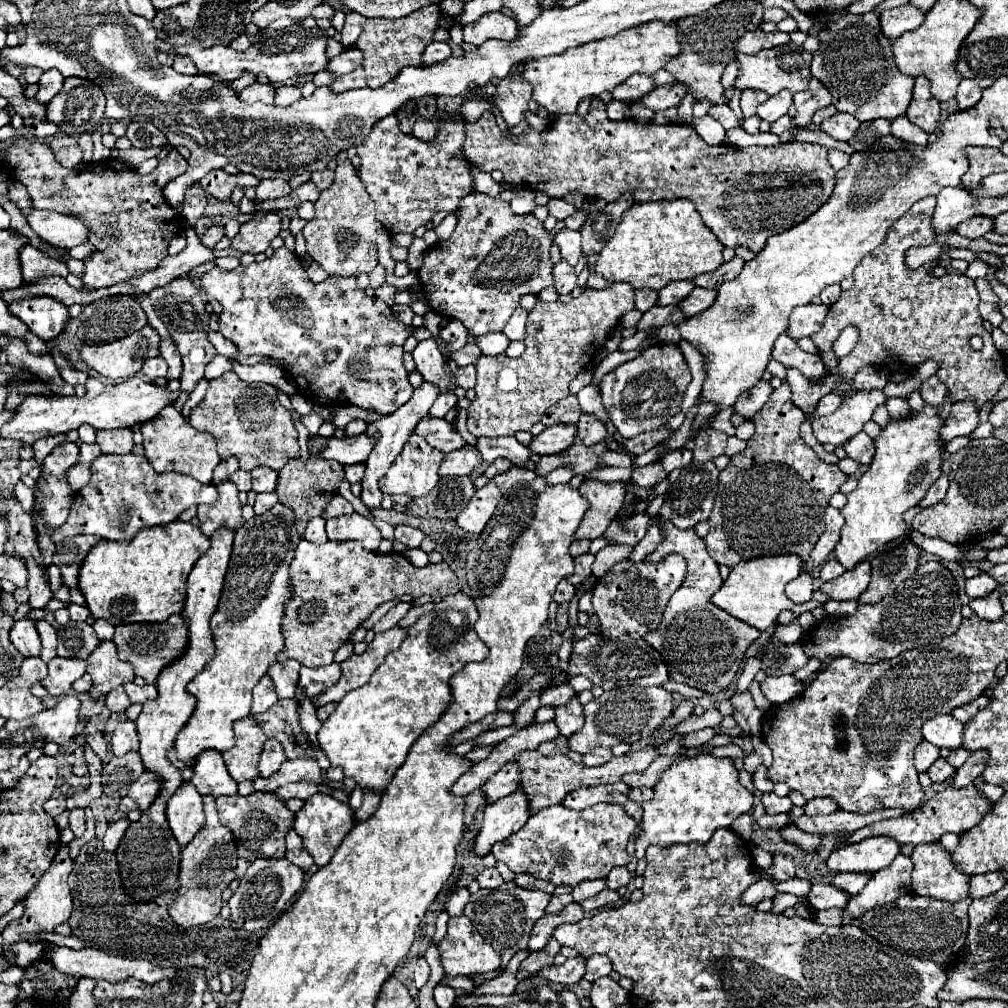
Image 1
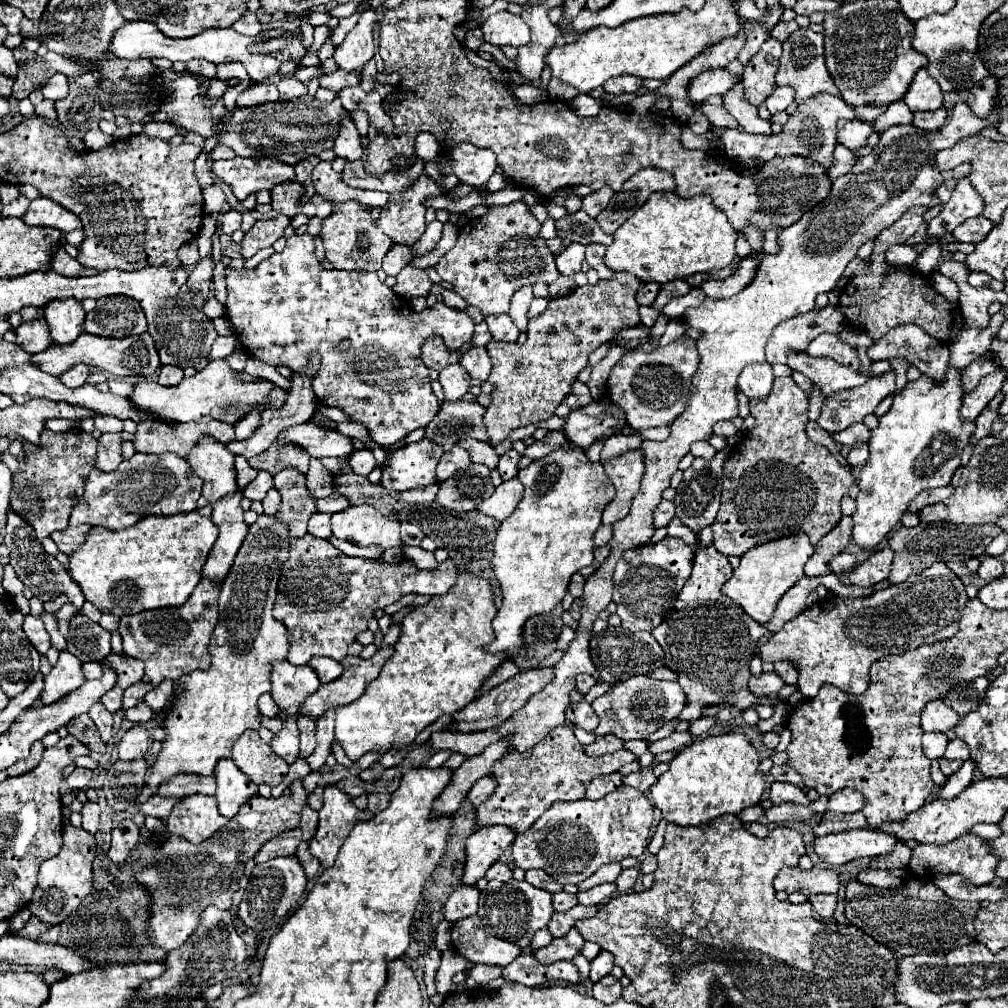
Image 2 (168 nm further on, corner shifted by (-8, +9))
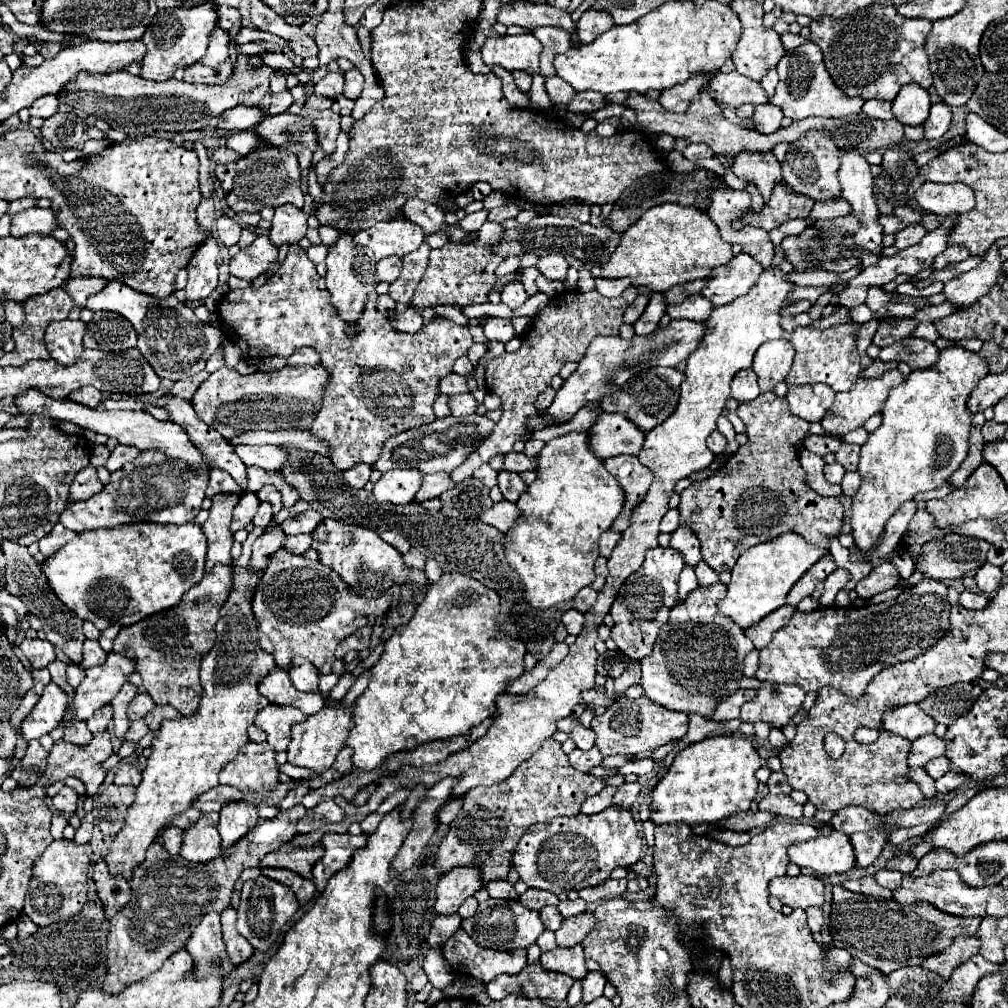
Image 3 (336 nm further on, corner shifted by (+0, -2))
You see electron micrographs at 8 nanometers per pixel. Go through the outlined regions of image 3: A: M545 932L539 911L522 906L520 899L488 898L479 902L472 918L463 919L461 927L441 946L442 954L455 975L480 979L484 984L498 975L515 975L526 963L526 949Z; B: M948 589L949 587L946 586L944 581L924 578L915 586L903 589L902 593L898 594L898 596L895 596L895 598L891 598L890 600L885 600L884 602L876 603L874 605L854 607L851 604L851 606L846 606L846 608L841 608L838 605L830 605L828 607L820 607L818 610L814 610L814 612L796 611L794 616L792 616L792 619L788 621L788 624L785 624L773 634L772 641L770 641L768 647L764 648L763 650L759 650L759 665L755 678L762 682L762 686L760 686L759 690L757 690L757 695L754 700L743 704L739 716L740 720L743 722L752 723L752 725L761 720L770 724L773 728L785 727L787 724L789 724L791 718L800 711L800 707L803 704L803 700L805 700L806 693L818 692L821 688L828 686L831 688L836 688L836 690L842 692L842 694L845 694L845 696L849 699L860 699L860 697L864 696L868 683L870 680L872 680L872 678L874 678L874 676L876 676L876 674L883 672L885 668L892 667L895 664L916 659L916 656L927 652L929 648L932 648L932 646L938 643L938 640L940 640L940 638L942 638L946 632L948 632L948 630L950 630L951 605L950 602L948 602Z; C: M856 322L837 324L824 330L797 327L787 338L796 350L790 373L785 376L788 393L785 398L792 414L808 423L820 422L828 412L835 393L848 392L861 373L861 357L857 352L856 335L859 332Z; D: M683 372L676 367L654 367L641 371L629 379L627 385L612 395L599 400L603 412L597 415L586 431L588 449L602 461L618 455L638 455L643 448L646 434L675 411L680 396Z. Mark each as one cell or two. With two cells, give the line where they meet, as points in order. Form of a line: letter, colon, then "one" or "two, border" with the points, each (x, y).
A: two, border (461, 926), (469, 937), (481, 947), (499, 950), (525, 949)
B: two, border (762, 683), (766, 681), (795, 684), (805, 693)
C: two, border (788, 385), (790, 383), (822, 382), (826, 383), (835, 392)
D: two, border (603, 412), (619, 412), (627, 417), (645, 435)

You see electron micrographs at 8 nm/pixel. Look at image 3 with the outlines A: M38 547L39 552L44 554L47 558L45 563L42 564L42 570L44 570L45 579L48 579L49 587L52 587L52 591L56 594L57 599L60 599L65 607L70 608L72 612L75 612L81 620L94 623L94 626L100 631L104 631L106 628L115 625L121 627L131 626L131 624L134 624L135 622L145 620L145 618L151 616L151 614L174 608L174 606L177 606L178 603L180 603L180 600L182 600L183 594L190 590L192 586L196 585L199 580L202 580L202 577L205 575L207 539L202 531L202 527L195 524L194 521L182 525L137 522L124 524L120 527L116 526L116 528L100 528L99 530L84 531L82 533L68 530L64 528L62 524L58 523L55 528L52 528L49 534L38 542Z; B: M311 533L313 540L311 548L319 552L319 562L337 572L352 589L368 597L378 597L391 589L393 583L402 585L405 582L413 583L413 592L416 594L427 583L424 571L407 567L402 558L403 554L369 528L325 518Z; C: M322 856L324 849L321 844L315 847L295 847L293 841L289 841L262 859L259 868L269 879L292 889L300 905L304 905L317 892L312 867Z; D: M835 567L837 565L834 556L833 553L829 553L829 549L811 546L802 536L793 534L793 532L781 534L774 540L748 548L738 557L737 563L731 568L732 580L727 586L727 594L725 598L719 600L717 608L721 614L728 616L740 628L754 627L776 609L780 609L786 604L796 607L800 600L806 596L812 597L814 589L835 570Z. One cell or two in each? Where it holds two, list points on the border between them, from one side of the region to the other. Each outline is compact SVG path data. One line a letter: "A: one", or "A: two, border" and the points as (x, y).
A: two, border (77, 533), (71, 540), (47, 558)
B: one
C: two, border (263, 871), (269, 867), (287, 868), (303, 877), (312, 879)
D: two, border (828, 553), (818, 559), (791, 586), (786, 597), (787, 603)

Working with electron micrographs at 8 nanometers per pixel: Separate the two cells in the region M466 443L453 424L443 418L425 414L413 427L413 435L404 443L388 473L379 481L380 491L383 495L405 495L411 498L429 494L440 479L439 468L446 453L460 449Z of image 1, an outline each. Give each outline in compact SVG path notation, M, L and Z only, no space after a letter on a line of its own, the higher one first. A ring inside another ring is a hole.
M425 414L413 427L413 435L422 437L429 446L441 452L453 452L466 445L453 424L443 418L435 418Z
M411 435L394 459L388 473L379 481L380 491L383 495L405 495L411 498L429 494L440 479L439 468L445 456L445 452L432 448L422 437Z

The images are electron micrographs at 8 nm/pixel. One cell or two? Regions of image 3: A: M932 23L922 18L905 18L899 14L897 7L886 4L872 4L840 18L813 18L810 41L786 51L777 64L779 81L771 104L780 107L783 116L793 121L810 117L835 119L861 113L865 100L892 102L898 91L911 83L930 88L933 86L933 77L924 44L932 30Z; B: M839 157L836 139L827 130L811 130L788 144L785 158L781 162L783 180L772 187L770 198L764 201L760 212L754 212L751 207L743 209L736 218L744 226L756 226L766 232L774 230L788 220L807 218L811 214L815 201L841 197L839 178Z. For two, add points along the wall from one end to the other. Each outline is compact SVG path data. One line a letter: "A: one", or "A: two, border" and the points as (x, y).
A: two, border (810, 41), (819, 48), (825, 69), (833, 83), (846, 95), (857, 95), (864, 101)
B: two, border (783, 179), (794, 191), (807, 195), (814, 201)

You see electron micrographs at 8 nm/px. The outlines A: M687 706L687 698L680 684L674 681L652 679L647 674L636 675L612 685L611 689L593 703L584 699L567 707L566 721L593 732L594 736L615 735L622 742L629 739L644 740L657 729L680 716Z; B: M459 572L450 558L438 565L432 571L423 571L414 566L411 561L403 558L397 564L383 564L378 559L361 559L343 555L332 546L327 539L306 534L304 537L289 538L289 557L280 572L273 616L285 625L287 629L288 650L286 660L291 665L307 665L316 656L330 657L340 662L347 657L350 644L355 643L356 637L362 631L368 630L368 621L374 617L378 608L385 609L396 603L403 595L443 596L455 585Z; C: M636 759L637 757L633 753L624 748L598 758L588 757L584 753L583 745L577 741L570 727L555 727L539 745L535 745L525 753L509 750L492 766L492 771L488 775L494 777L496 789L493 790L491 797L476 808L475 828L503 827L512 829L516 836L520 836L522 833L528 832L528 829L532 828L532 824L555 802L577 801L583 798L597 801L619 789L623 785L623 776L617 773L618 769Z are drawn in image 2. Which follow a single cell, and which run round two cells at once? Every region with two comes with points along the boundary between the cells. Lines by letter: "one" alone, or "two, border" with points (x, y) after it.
A: two, border (591, 704), (591, 708), (598, 717), (598, 724), (592, 731)
B: one
C: two, border (616, 773), (611, 772), (596, 776), (585, 787), (585, 797)

